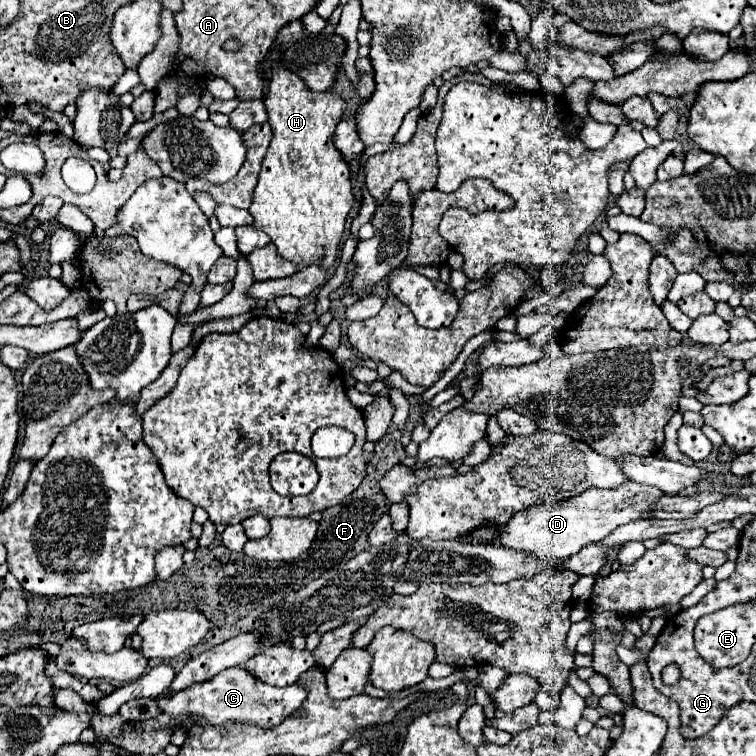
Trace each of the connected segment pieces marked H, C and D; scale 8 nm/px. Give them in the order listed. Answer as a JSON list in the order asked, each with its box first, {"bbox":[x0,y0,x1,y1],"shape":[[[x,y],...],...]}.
[{"bbox":[249,52,355,270],"shape":[[[273,52],[273,72],[265,94],[273,140],[263,158],[249,212],[253,226],[269,236],[281,258],[329,270],[337,262],[345,220],[355,200],[351,170],[333,146],[333,132],[341,122],[345,100],[333,92],[311,92],[299,76],[277,64],[277,58],[279,52]]]},{"bbox":[137,668,307,728],"shape":[[[227,668],[219,672],[213,680],[189,686],[187,690],[181,690],[173,694],[171,698],[161,698],[161,700],[157,698],[157,704],[163,710],[163,714],[157,716],[155,720],[137,722],[137,726],[139,728],[167,728],[171,722],[183,722],[183,718],[189,716],[191,722],[205,718],[211,724],[225,724],[225,722],[243,724],[245,722],[245,724],[255,724],[259,728],[273,728],[281,724],[291,712],[295,712],[305,702],[305,698],[307,698],[307,690],[301,684],[275,688],[275,686],[255,680],[243,668]]]},{"bbox":[493,482,663,560],"shape":[[[625,482],[613,490],[589,488],[581,496],[563,502],[541,502],[525,508],[523,512],[517,512],[507,524],[503,524],[503,528],[499,528],[499,536],[495,536],[493,542],[527,556],[535,556],[537,560],[563,560],[577,554],[583,546],[603,540],[617,526],[639,518],[649,518],[651,504],[661,496],[663,492],[659,492],[659,488],[647,488],[635,482]]]}]

